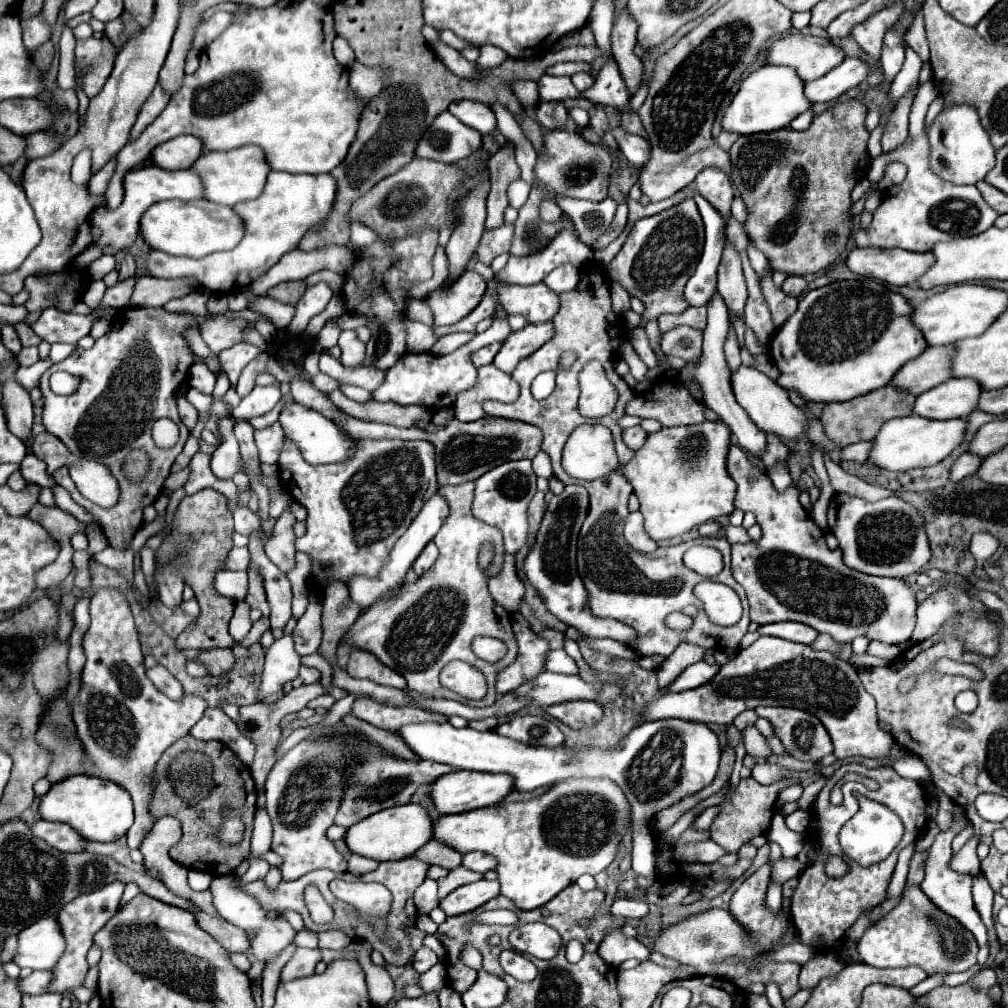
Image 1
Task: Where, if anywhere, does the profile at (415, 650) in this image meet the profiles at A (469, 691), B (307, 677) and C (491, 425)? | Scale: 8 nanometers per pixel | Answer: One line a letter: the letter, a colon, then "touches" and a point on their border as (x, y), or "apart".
A: touches (456, 691)
B: apart
C: touches (456, 484)

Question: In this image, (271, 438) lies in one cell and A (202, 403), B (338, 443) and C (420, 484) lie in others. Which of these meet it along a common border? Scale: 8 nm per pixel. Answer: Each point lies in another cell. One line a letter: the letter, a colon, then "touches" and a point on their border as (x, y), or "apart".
A: apart
B: touches (282, 429)
C: touches (280, 451)

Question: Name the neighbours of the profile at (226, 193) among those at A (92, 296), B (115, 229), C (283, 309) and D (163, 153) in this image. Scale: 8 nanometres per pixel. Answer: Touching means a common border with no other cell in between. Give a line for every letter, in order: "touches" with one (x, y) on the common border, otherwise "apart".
A: apart
B: touches (201, 180)
C: apart
D: touches (198, 159)

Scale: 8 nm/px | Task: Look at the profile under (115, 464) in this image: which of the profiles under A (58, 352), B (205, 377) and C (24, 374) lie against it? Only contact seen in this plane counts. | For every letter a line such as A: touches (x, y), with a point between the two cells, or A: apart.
A: touches (66, 357)
B: touches (187, 372)
C: touches (43, 373)

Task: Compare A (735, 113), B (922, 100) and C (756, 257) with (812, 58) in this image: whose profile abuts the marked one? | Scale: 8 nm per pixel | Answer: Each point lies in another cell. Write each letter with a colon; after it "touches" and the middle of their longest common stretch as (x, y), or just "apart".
A: touches (791, 67)
B: apart
C: apart

